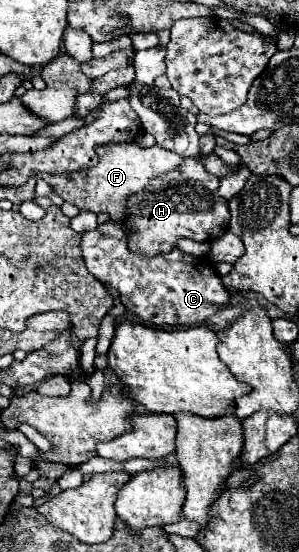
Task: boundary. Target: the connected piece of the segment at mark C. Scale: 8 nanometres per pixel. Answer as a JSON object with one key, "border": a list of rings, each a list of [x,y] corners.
{"border":[[[106,221],[94,231],[82,235],[82,255],[86,269],[104,285],[118,291],[122,305],[138,315],[146,325],[154,327],[192,327],[204,323],[228,301],[230,293],[222,285],[218,273],[200,257],[192,257],[180,249],[160,255],[136,255],[128,247],[128,231],[122,221]]]}

